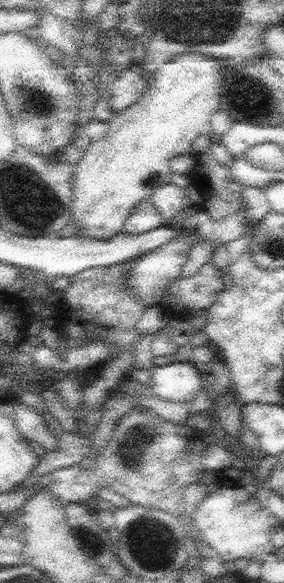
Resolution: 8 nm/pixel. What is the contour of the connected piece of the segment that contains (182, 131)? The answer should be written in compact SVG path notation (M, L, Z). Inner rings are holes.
M182 54L176 60L164 64L158 72L154 82L142 94L142 100L134 102L122 114L116 114L108 122L108 134L100 142L92 142L80 162L76 164L74 174L74 204L72 204L72 220L80 222L82 236L106 240L116 236L124 220L138 208L138 204L152 196L152 192L160 186L166 186L172 178L170 160L174 156L192 154L192 142L196 136L208 136L212 132L210 118L220 110L220 68L224 62L212 60L202 54Z

